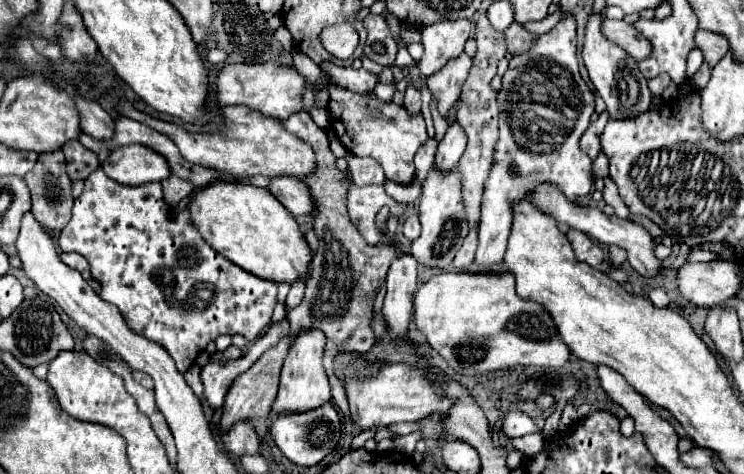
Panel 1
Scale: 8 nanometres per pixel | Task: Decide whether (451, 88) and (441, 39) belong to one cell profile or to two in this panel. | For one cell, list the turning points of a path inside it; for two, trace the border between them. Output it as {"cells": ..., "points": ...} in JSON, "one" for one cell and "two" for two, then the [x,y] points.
{"cells":"two","points":[[424,78],[436,73],[449,61],[462,56],[464,52]]}

